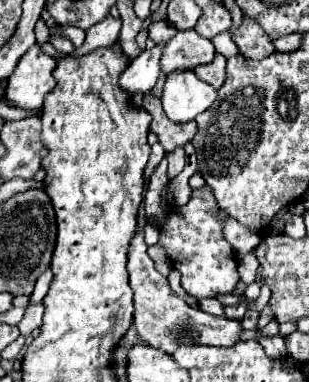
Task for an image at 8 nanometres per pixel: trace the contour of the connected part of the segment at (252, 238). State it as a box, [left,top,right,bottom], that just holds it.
[224,213,260,257]

